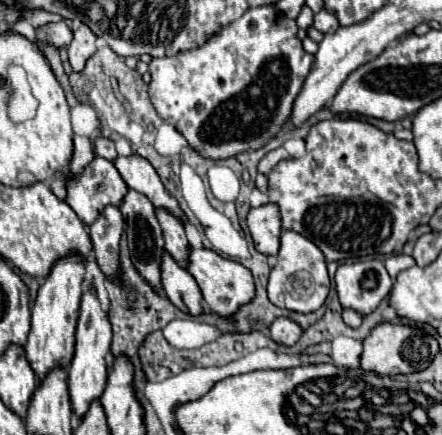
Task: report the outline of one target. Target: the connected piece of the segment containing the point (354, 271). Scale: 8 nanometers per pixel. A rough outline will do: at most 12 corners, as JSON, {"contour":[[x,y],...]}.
{"contour":[[378,258],[342,264],[344,308],[370,314],[392,290]]}

